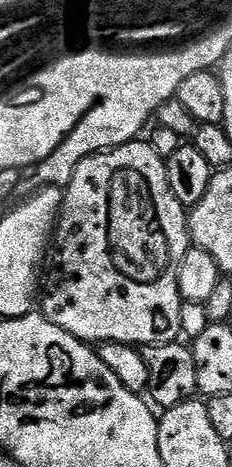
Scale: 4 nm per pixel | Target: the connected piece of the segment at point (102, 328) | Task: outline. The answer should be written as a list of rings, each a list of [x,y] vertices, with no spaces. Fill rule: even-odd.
[[[135,139],[116,149],[109,149],[107,152],[94,153],[92,157],[82,159],[77,165],[77,169],[73,173],[67,188],[64,189],[64,202],[60,208],[60,215],[56,222],[54,230],[54,253],[56,249],[56,273],[60,276],[60,282],[52,285],[48,289],[48,294],[43,294],[42,305],[44,301],[44,309],[42,308],[42,316],[50,323],[54,323],[58,327],[62,327],[62,331],[66,331],[70,335],[74,335],[79,341],[85,343],[103,343],[113,341],[114,343],[122,343],[123,345],[135,345],[137,347],[147,347],[149,345],[170,345],[173,344],[181,336],[180,324],[182,323],[182,311],[180,306],[180,292],[178,291],[178,283],[170,277],[170,285],[162,292],[156,293],[156,299],[160,303],[164,303],[165,299],[170,300],[170,313],[168,315],[150,315],[148,313],[148,295],[152,297],[152,291],[148,293],[148,284],[134,283],[118,269],[115,263],[108,260],[105,248],[105,229],[102,217],[102,211],[96,211],[94,205],[98,205],[102,201],[102,187],[106,187],[110,175],[114,173],[114,169],[118,167],[136,167],[138,171],[142,171],[152,187],[156,187],[156,199],[158,203],[168,203],[168,205],[160,205],[160,209],[166,210],[168,213],[183,213],[167,221],[167,226],[173,226],[177,231],[187,230],[188,213],[186,207],[176,198],[174,191],[170,187],[170,179],[168,178],[168,167],[165,158],[158,155],[158,151],[154,151],[154,147],[147,140]]]

